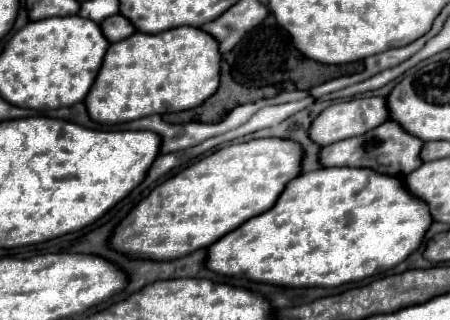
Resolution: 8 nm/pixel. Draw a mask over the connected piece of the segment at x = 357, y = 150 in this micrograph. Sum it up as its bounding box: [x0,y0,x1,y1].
[321,121,425,177]

